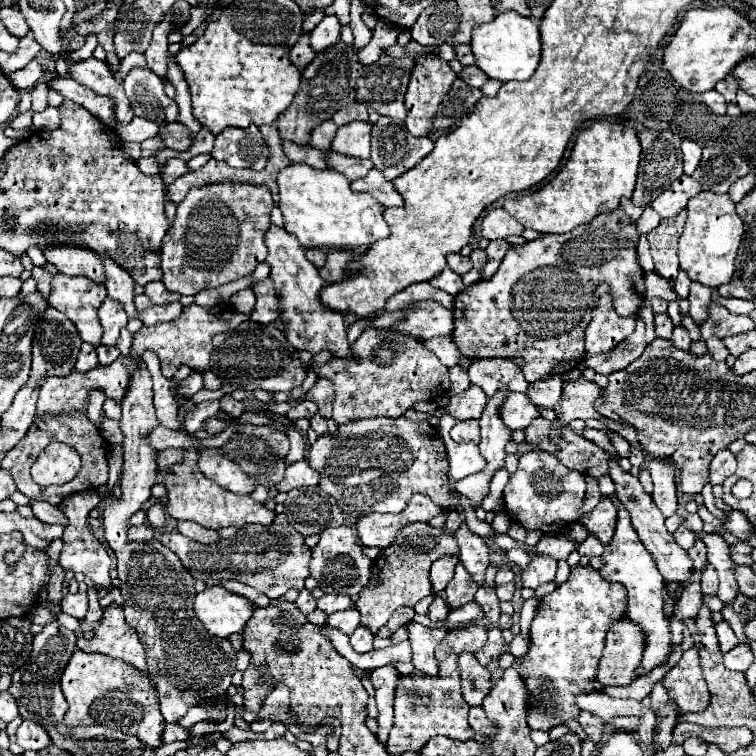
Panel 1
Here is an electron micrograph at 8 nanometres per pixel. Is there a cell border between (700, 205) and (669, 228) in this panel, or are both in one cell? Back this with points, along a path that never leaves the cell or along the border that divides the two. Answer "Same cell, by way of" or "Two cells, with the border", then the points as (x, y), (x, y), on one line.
Two cells, with the border (679, 270), (679, 259), (677, 254), (678, 241), (680, 235), (683, 233), (684, 225), (687, 219), (686, 210)

